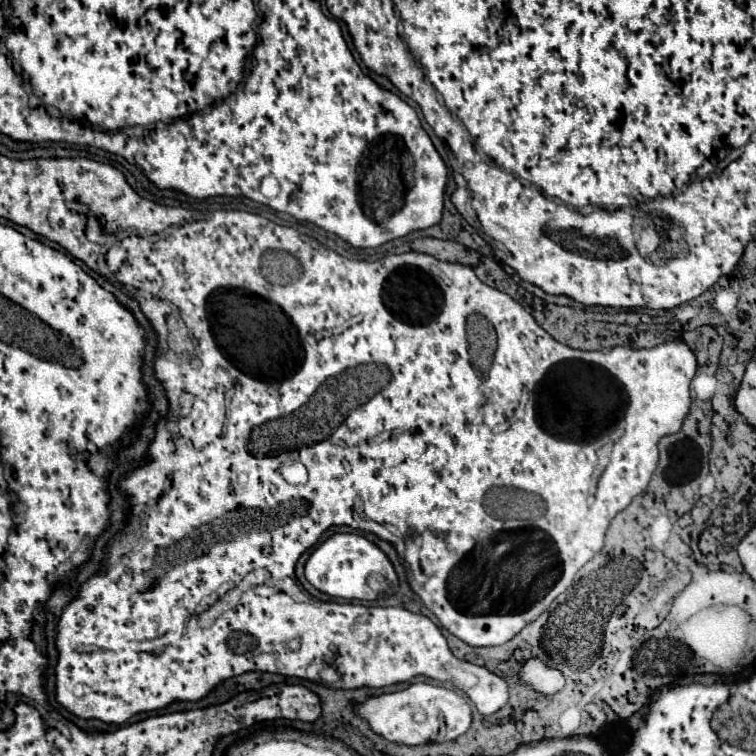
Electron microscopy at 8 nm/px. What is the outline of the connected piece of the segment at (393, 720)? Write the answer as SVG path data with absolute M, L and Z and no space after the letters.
M413 683L403 691L367 697L363 703L357 703L357 715L363 717L377 735L401 745L451 741L461 737L471 725L469 703L455 691L431 683Z

